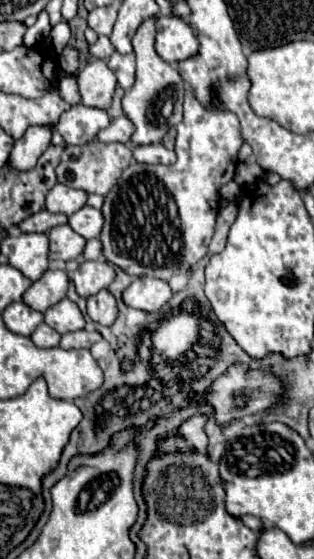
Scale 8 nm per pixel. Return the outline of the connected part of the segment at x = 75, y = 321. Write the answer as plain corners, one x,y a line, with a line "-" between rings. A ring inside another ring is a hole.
62,299
60,303
52,305
46,313
44,313
44,321
56,329
58,333
70,333
70,331
78,331
84,329
84,317
78,309
78,305
70,299

